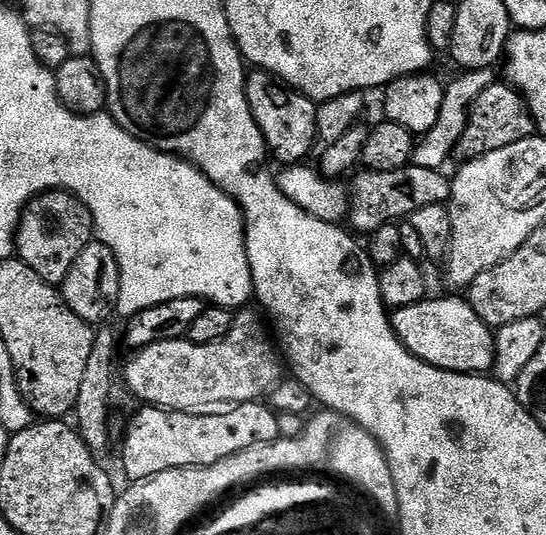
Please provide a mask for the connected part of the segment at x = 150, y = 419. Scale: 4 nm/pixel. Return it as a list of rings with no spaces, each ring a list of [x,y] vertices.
[[[263,401],[237,403],[230,409],[223,409],[218,413],[197,415],[180,411],[165,411],[161,407],[146,405],[140,406],[138,409],[140,411],[132,417],[131,424],[128,425],[127,432],[123,435],[123,471],[131,481],[152,479],[157,473],[165,473],[169,469],[217,465],[217,461],[225,461],[225,457],[233,457],[250,447],[269,445],[280,439],[279,415],[274,407]]]

